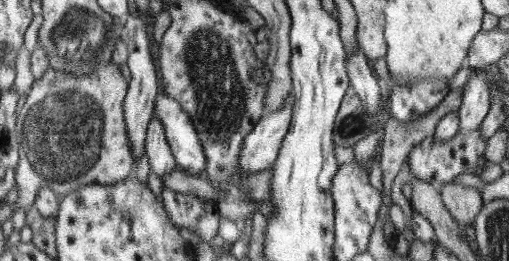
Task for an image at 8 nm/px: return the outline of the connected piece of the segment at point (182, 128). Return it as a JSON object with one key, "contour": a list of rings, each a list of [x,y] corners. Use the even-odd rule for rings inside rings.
{"contour":[[[158,94],[154,116],[160,120],[165,138],[178,168],[195,175],[206,175],[208,157],[204,145],[191,121],[191,115],[175,99]]]}

